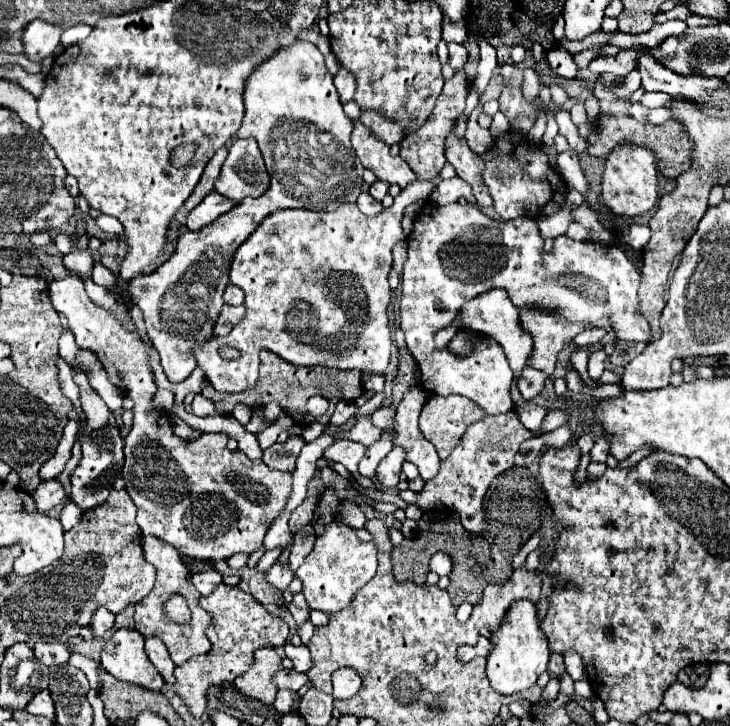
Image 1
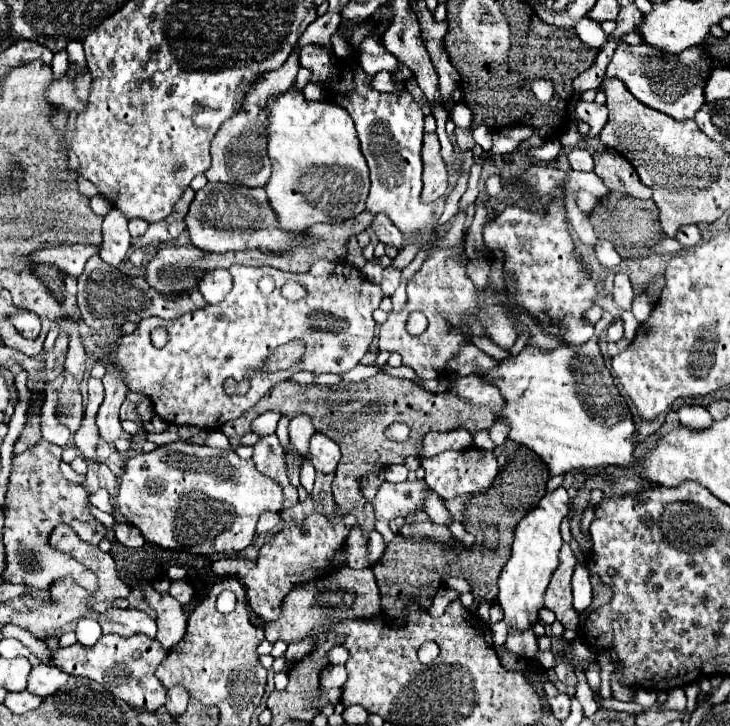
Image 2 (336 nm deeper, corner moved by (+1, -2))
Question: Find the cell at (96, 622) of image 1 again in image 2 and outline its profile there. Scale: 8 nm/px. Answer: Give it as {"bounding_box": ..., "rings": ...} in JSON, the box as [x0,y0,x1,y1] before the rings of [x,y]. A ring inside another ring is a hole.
{"bounding_box":[98,608,156,638],"rings":[[[108,608],[98,616],[98,624],[102,626],[104,634],[120,634],[120,636],[146,634],[148,638],[156,636],[156,622],[146,612],[140,610]]]}

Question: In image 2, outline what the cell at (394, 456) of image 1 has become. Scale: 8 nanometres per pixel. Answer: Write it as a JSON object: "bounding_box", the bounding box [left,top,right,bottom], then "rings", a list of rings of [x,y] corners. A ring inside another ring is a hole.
{"bounding_box":[372,480,426,520],"rings":[[[406,480],[400,484],[384,482],[372,500],[378,520],[394,520],[396,516],[406,516],[412,510],[422,508],[426,484],[422,480]]]}

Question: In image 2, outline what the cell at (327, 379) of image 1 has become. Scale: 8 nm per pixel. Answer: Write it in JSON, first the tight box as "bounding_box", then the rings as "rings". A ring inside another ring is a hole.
{"bounding_box":[220,374,496,514],"rings":[[[376,374],[362,382],[342,382],[338,386],[302,386],[292,380],[286,380],[278,382],[254,408],[244,412],[238,420],[232,420],[220,428],[230,438],[234,450],[240,446],[240,436],[250,432],[252,420],[266,410],[276,410],[288,418],[294,418],[294,414],[306,414],[312,418],[314,430],[320,430],[342,448],[342,460],[336,468],[336,478],[332,484],[334,500],[342,508],[336,514],[350,512],[350,508],[362,498],[358,484],[362,476],[386,468],[390,464],[402,464],[406,456],[416,456],[416,452],[420,452],[420,436],[424,436],[426,432],[444,432],[448,428],[462,426],[474,434],[478,430],[488,430],[490,424],[494,424],[496,420],[496,416],[488,412],[488,408],[472,408],[470,404],[458,400],[458,396],[454,396],[452,392],[432,394],[414,384],[412,380],[394,378],[390,374]],[[394,422],[402,422],[410,428],[410,436],[406,442],[394,442],[386,438],[386,428]],[[376,452],[378,460],[374,458]]]}

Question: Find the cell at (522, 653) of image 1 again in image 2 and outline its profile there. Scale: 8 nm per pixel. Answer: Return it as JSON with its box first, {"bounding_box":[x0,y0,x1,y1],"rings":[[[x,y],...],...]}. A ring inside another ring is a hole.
{"bounding_box":[492,486,570,647],"rings":[[[564,486],[556,488],[552,494],[546,494],[540,504],[528,512],[514,532],[512,556],[500,572],[498,578],[498,604],[504,612],[504,618],[492,625],[492,639],[495,647],[504,645],[506,636],[514,632],[526,632],[532,624],[538,622],[538,612],[544,608],[544,594],[550,584],[554,570],[558,568],[558,552],[562,546],[560,524],[570,510],[570,498]]]}

